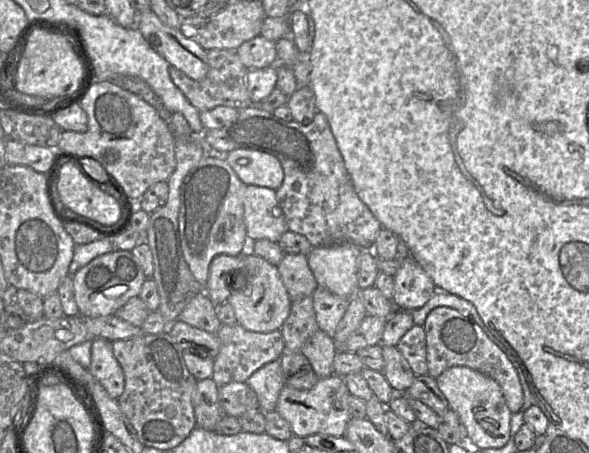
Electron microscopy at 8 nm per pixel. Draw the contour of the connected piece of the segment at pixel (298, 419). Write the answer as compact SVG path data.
M332 374L326 378L319 378L318 382L308 390L298 390L284 385L279 393L275 411L289 423L295 436L319 434L341 437L344 436L351 419L348 409L349 395L343 377Z

